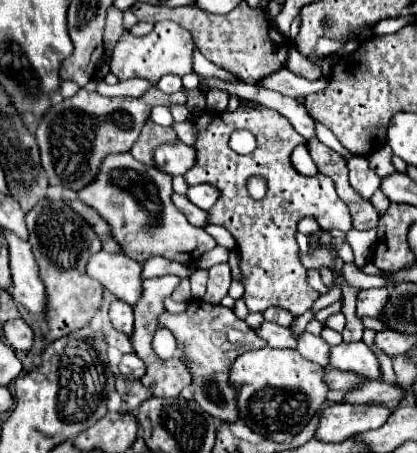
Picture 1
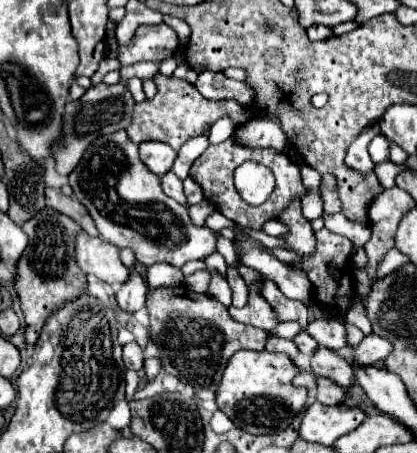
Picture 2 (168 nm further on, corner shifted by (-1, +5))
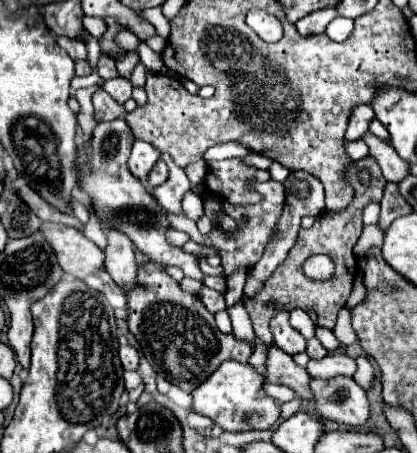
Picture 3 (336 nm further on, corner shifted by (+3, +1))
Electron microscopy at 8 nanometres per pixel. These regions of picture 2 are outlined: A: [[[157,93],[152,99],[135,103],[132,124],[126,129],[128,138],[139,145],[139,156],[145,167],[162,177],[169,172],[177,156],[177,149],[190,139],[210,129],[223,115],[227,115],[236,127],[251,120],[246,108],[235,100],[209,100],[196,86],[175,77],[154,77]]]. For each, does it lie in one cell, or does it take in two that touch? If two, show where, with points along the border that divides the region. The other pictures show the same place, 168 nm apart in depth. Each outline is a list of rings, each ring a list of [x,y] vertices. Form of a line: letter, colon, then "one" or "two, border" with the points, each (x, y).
A: two, border (138, 144), (147, 140), (159, 140), (171, 144), (176, 149)

